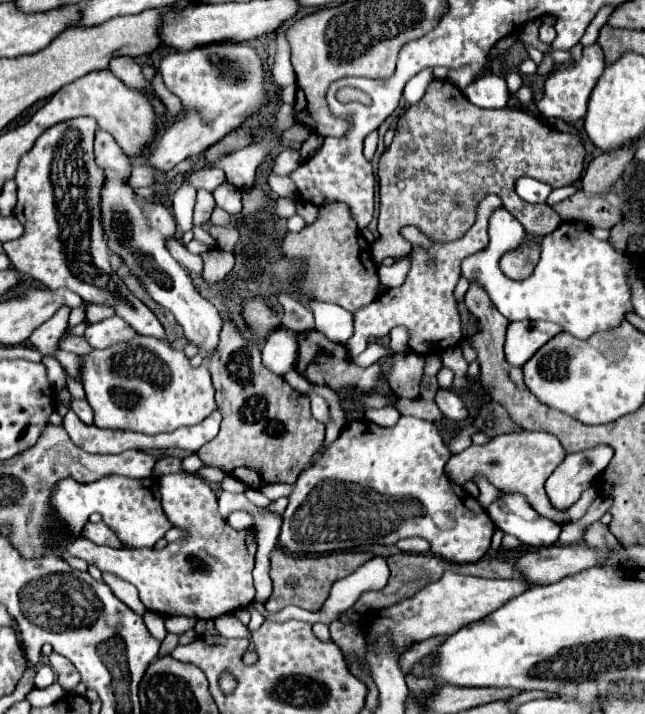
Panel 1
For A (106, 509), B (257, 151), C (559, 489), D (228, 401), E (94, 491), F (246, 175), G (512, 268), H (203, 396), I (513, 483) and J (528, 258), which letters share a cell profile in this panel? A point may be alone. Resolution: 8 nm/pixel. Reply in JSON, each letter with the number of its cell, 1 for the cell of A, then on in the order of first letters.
{"A":1,"B":2,"C":3,"D":4,"E":1,"F":2,"G":5,"H":6,"I":7,"J":5}

